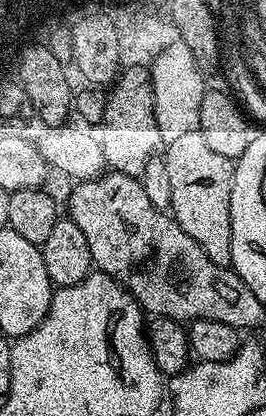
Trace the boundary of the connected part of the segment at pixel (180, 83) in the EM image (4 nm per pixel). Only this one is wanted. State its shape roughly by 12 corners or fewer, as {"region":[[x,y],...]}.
{"region":[[183,42],[149,63],[166,144],[198,130],[203,71]]}

